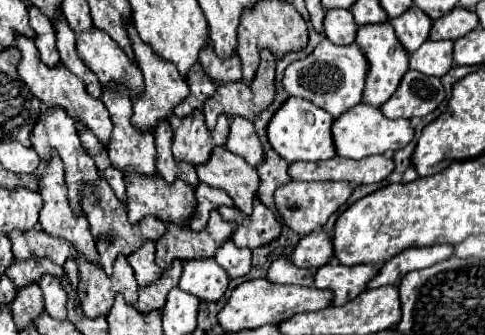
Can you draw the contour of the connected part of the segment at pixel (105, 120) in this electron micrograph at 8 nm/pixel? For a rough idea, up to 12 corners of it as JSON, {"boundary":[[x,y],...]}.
{"boundary":[[17,37],[19,77],[45,109],[61,107],[107,147],[111,119],[67,67],[47,67]]}

